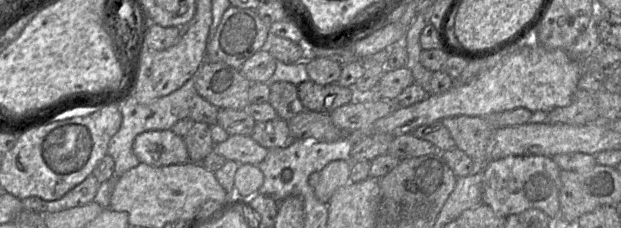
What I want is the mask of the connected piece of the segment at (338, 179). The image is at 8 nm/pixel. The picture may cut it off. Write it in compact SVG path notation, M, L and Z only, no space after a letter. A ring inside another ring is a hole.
M334 160L328 163L320 172L318 184L314 187L316 197L323 203L328 203L334 192L350 182L351 161Z

